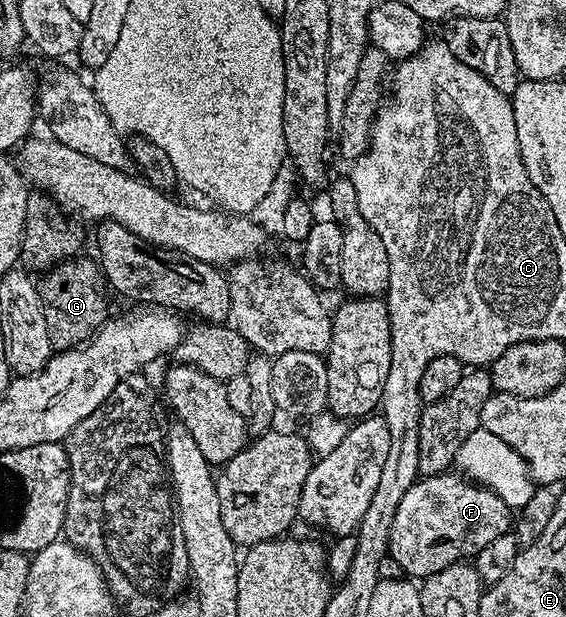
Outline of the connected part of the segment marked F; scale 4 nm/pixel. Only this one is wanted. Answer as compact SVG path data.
M446 471L432 477L420 476L413 483L413 487L405 491L401 504L397 507L397 515L393 515L393 531L389 535L387 548L408 578L422 579L437 571L445 571L445 567L450 565L458 565L464 559L474 558L481 551L481 547L493 543L497 535L512 532L512 529L513 511L501 499L501 495L489 491L484 485L468 481L466 476L458 472Z

